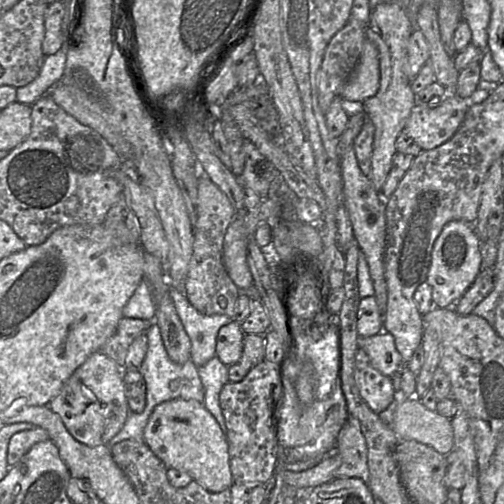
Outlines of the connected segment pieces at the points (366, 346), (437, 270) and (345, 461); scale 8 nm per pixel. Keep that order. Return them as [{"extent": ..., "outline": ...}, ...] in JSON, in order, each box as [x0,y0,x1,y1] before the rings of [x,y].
[{"extent":[358,332,402,377],"outline":[[[389,332],[358,337],[358,346],[367,353],[371,365],[383,375],[391,377],[402,371],[401,355],[396,349],[394,337]]]},{"extent":[426,220,482,307],"outline":[[[460,220],[445,224],[434,243],[426,279],[432,288],[432,300],[435,307],[452,307],[472,286],[481,271],[481,249],[482,244],[471,224]]]},{"extent":[334,416,369,483],"outline":[[[349,416],[339,432],[335,452],[340,455],[341,465],[334,478],[360,478],[364,483],[369,483],[366,441],[360,422],[355,417]]]}]

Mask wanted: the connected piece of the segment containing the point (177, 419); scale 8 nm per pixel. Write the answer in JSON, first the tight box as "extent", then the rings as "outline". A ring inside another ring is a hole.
{"extent":[143,399,234,492],"outline":[[[175,399],[156,406],[144,428],[143,440],[167,468],[186,472],[209,492],[224,491],[234,483],[226,435],[204,404],[196,400]]]}

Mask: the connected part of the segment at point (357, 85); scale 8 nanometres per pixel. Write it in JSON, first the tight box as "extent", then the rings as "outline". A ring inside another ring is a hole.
{"extent":[340,39,379,102],"outline":[[[366,39],[359,61],[343,86],[340,97],[348,101],[363,102],[377,93],[379,81],[379,53],[376,46]]]}

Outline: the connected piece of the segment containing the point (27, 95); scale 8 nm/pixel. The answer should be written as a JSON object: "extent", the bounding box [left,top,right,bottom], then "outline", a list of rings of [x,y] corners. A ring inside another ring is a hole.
{"extent":[16,42,67,105],"outline":[[[67,42],[54,55],[45,56],[38,76],[24,87],[17,88],[16,101],[22,104],[32,105],[62,79],[65,64]]]}

